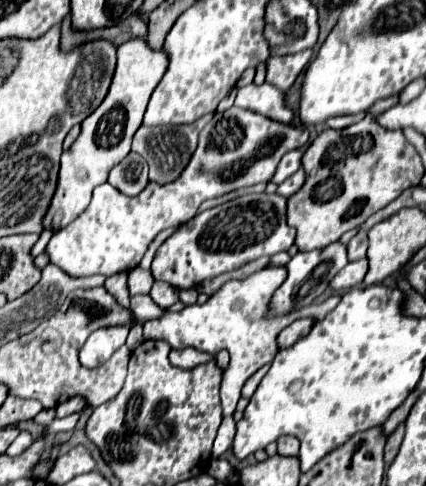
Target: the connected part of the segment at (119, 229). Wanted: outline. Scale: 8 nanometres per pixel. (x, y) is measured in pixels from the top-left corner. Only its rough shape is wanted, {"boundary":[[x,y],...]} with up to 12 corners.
{"boundary":[[216,112],[176,182],[108,182],[48,242],[70,276],[140,264],[204,200],[270,182],[306,126]]}

